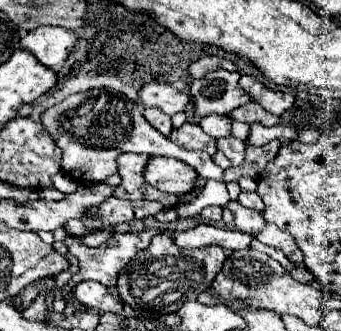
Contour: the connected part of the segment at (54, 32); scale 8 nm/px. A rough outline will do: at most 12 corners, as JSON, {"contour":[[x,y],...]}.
{"contour":[[38,27],[20,39],[44,67],[56,69],[76,45],[62,27]]}

